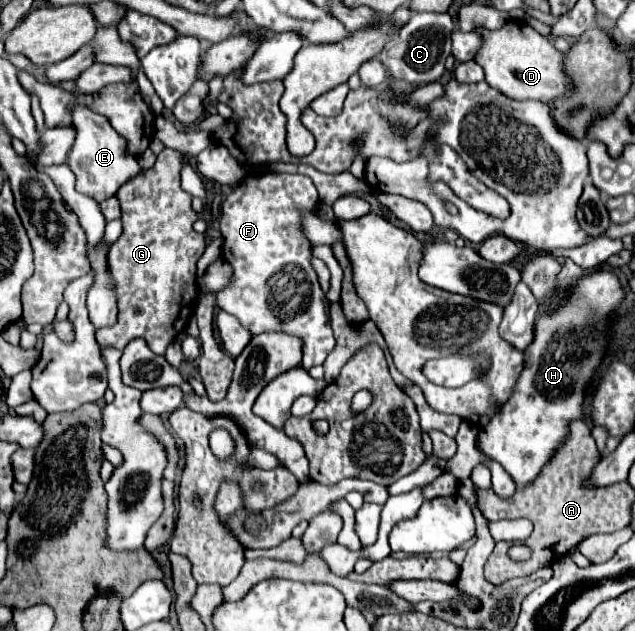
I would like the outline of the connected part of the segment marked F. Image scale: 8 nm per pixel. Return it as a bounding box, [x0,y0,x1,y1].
[216,174,336,370]

